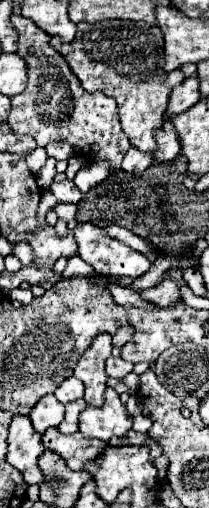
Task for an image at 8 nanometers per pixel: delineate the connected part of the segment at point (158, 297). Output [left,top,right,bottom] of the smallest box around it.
[139,280,181,308]

